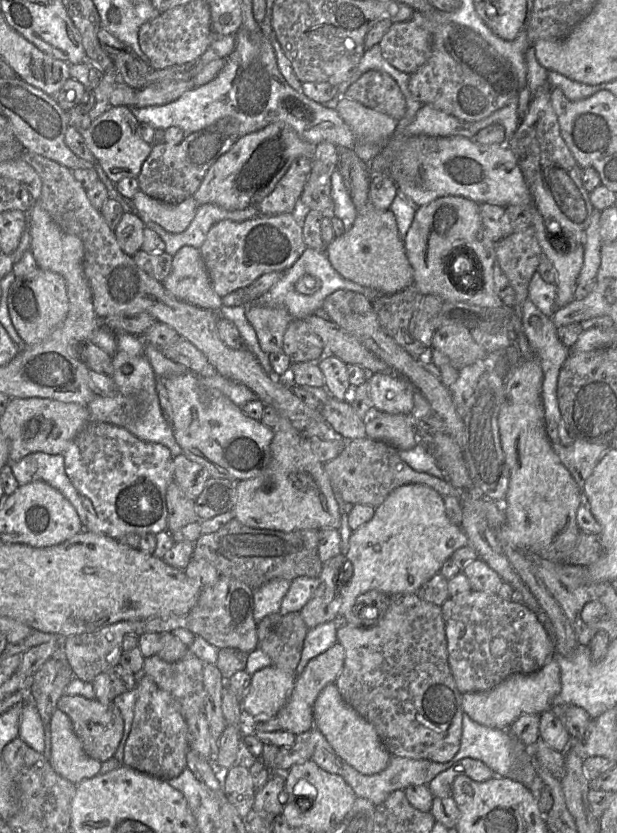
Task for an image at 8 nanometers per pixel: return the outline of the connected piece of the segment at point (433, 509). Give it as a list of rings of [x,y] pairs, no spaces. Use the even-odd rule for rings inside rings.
[[[407,484],[395,488],[375,508],[373,517],[351,532],[345,560],[352,565],[351,576],[347,570],[342,576],[342,596],[338,596],[338,614],[343,617],[350,614],[356,598],[369,590],[377,590],[392,595],[396,593],[416,593],[419,587],[437,574],[443,563],[461,547],[469,545],[468,538],[460,526],[453,524],[447,517],[443,496],[424,484]]]

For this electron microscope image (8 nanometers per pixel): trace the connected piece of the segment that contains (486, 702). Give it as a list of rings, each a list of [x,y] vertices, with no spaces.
[[[554,656],[536,672],[513,674],[491,690],[462,694],[461,706],[464,713],[481,725],[490,728],[508,729],[521,715],[540,715],[550,709],[560,690],[560,667]]]

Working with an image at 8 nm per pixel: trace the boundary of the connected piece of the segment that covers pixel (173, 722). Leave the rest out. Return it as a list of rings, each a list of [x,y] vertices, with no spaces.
[[[139,675],[136,691],[134,716],[124,746],[123,765],[168,781],[179,776],[187,767],[186,756],[191,746],[186,719],[173,698],[148,675]]]

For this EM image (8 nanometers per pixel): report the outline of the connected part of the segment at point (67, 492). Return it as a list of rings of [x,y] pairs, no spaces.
[[[30,453],[20,460],[8,463],[19,486],[42,480],[57,489],[75,508],[84,528],[87,525],[81,495],[66,475],[62,454]]]

